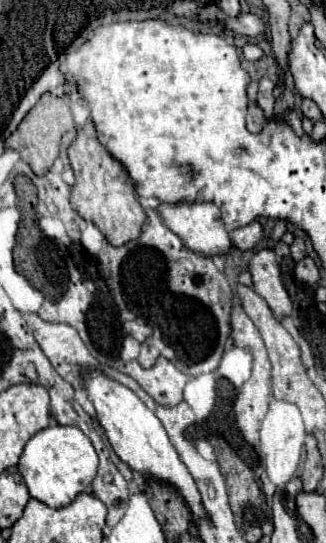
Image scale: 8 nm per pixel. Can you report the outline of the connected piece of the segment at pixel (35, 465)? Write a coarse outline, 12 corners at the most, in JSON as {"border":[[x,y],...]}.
{"border":[[49,426],[17,464],[31,498],[69,506],[99,458],[77,426]]}

